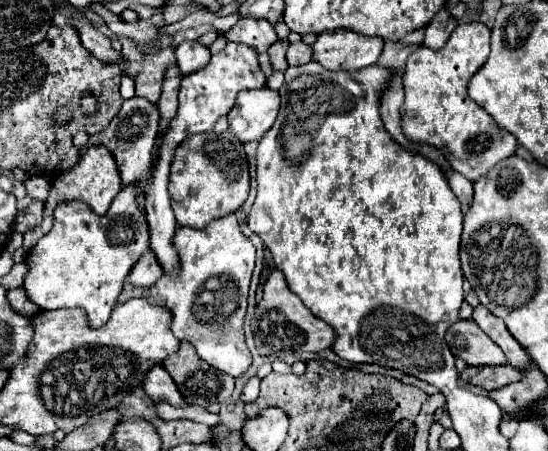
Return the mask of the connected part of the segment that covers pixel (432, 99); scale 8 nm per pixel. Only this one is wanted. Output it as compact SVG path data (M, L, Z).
M480 23L458 25L448 43L438 49L420 47L410 53L402 73L404 79L404 103L400 109L402 133L408 141L426 143L442 149L450 167L474 181L486 175L500 159L514 155L518 141L508 131L498 127L494 119L468 97L470 77L486 63L490 53L490 29Z

